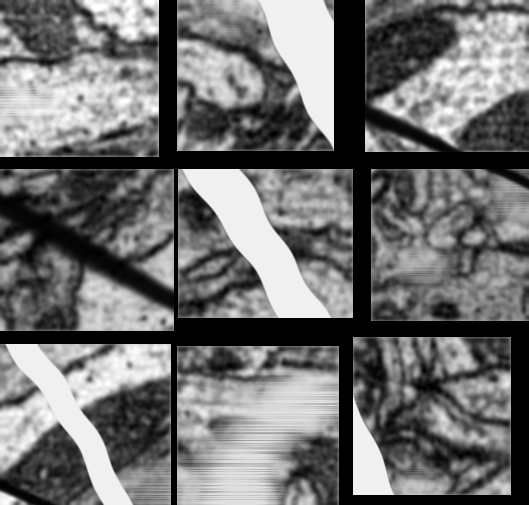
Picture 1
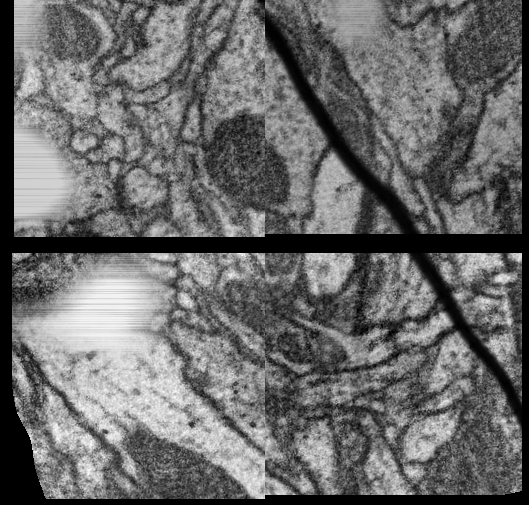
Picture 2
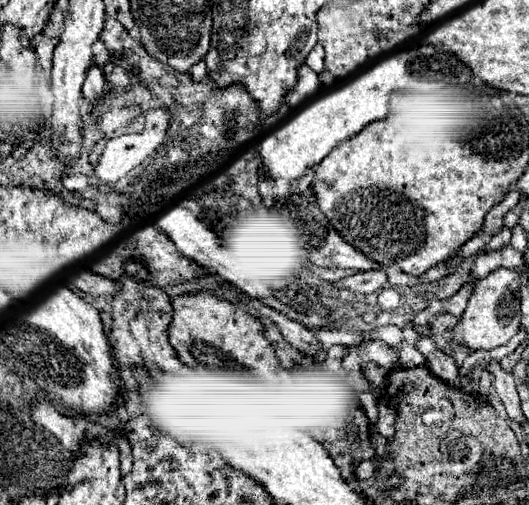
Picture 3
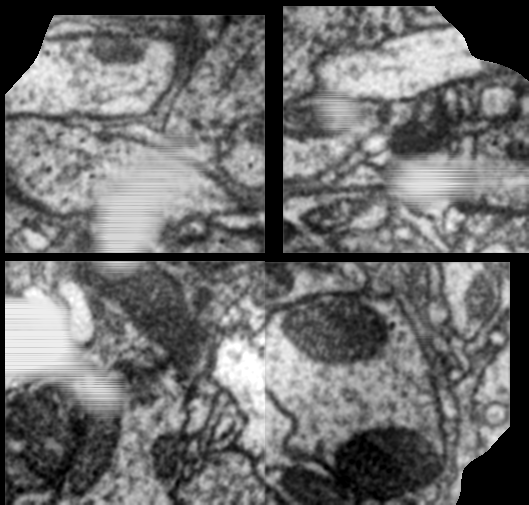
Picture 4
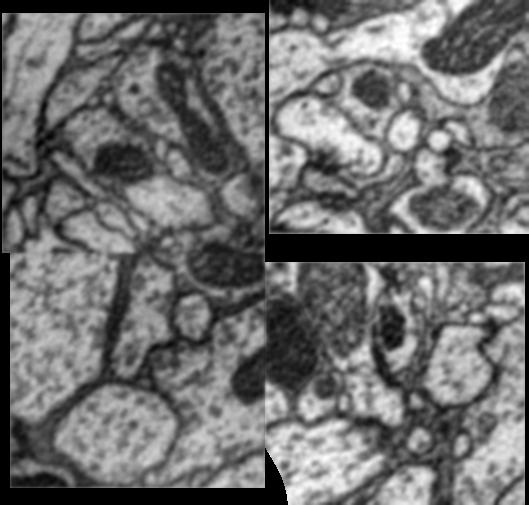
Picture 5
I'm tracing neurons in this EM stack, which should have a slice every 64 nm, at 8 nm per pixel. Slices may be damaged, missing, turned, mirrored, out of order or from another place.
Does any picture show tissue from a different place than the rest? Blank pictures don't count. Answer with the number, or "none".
5

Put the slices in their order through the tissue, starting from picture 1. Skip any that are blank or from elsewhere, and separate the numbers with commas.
1, 2, 3, 4

